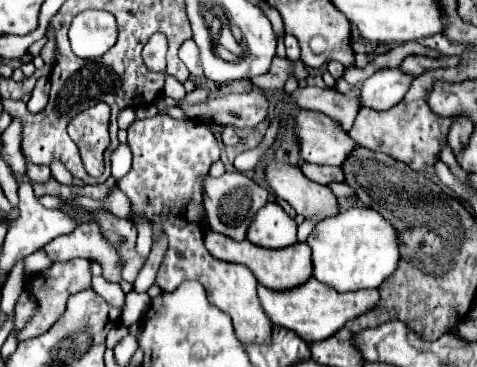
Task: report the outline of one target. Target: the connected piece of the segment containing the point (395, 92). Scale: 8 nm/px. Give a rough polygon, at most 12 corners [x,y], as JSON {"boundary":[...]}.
{"boundary":[[380,70],[362,84],[360,102],[388,110],[402,100],[412,76]]}

